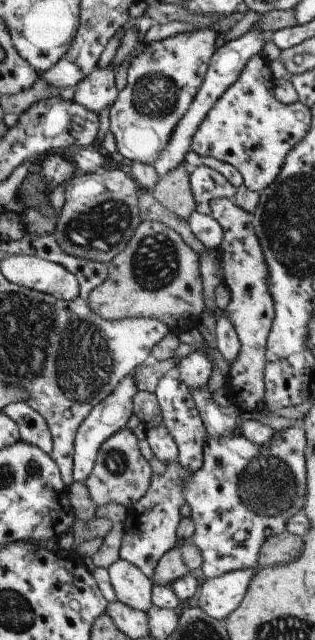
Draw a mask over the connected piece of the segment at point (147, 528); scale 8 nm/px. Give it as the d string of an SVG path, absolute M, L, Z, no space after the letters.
M178 460L166 463L167 469L161 476L153 474L150 486L140 501L128 506L124 522L124 536L122 537L119 558L127 560L137 566L152 580L157 564L170 549L177 546L177 528L182 516L180 506L185 503L185 496L181 486L183 480L191 477Z

